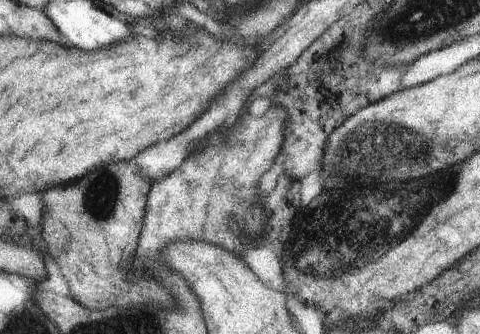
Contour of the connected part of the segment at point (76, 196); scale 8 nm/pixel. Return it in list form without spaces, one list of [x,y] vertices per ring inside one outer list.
[[[135,160],[131,162],[117,162],[117,164],[109,164],[109,166],[101,166],[97,170],[93,170],[91,174],[87,174],[87,178],[83,178],[81,182],[71,182],[67,186],[59,186],[59,188],[51,188],[47,192],[43,192],[43,200],[47,204],[47,214],[43,218],[43,240],[45,240],[45,246],[51,254],[51,258],[55,260],[55,264],[59,266],[59,272],[61,276],[67,280],[69,284],[69,290],[71,290],[71,298],[81,302],[83,306],[87,306],[89,310],[107,310],[109,306],[113,308],[131,308],[131,306],[139,306],[139,304],[145,304],[145,306],[157,306],[157,308],[165,308],[165,310],[171,310],[177,306],[177,298],[171,294],[173,290],[169,290],[161,280],[157,282],[157,286],[149,286],[149,292],[145,292],[141,288],[141,284],[135,282],[135,270],[133,266],[137,266],[137,250],[139,250],[139,242],[141,242],[141,234],[145,230],[145,216],[149,214],[149,192],[153,190],[153,184],[141,174],[139,166]]]

